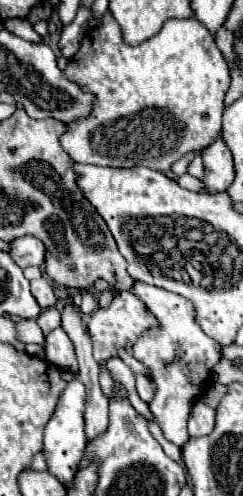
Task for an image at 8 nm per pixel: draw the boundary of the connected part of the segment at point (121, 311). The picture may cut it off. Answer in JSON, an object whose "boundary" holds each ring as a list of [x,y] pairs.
{"boundary":[[[120,292],[118,298],[112,300],[108,310],[94,310],[88,322],[88,332],[94,340],[94,358],[100,360],[108,360],[112,356],[116,356],[116,348],[118,346],[130,346],[134,344],[134,340],[148,330],[150,326],[154,326],[156,320],[144,310],[144,304],[130,292]]]}

